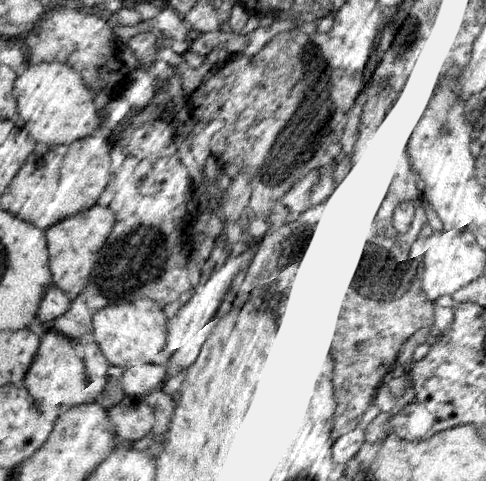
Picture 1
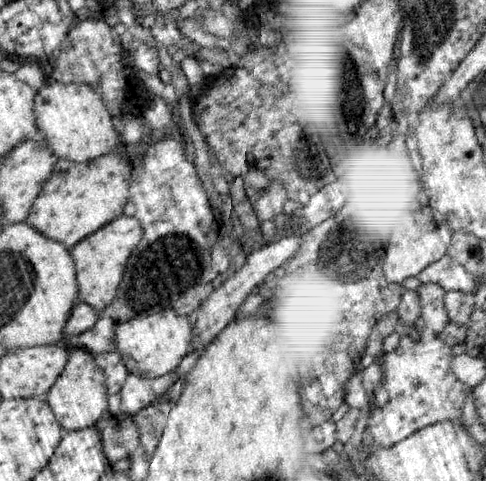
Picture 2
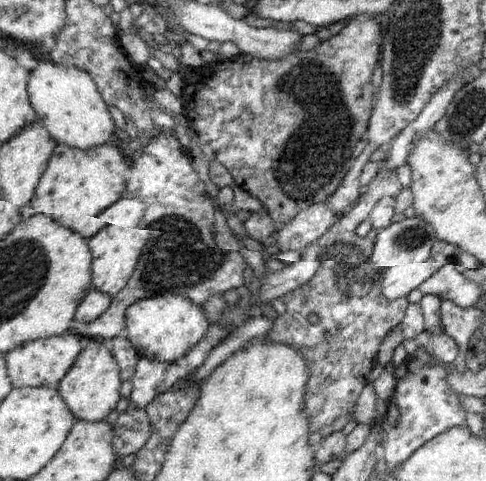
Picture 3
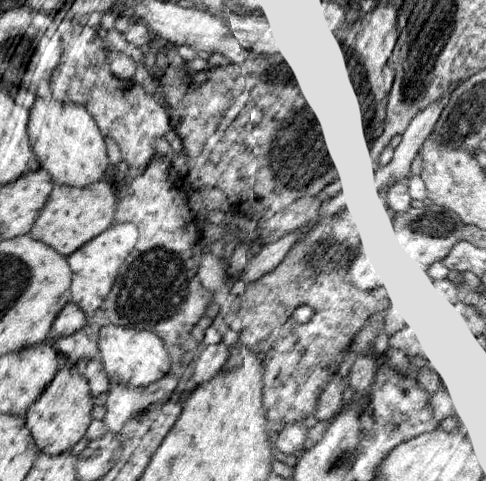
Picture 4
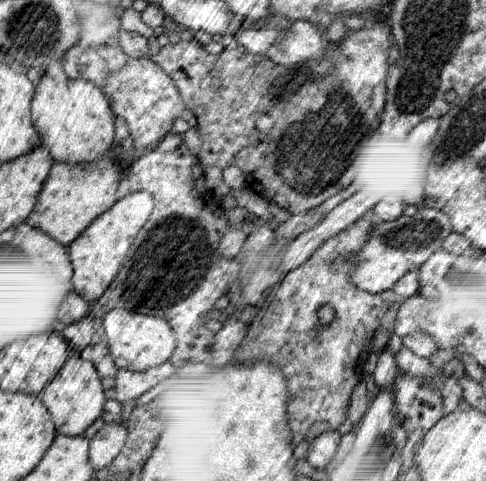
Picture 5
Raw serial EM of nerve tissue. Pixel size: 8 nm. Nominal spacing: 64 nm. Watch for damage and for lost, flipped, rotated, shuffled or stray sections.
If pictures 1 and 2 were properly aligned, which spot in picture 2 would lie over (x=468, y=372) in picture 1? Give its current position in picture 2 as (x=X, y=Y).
(x=434, y=365)

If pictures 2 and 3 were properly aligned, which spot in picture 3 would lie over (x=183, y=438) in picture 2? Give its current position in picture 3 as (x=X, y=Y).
(x=191, y=455)

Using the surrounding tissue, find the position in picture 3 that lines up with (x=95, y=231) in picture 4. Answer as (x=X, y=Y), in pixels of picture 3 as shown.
(x=99, y=204)

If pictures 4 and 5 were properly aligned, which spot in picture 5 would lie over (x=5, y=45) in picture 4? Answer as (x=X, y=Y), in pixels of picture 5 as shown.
(x=19, y=19)

